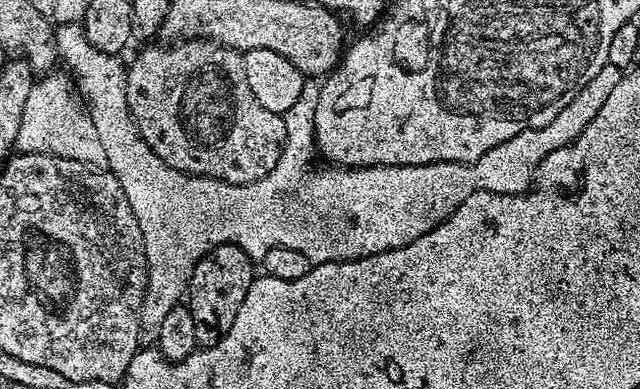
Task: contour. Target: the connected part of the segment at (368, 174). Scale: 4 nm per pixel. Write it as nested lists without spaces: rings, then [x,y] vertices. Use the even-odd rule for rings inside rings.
[[[58,24],[55,30],[56,52],[60,60],[64,61],[68,69],[71,71],[77,89],[80,95],[85,99],[87,111],[79,104],[77,96],[71,92],[71,87],[67,84],[67,79],[63,75],[55,75],[56,73],[47,73],[36,81],[29,93],[29,101],[25,105],[25,113],[21,121],[21,129],[17,129],[16,148],[20,152],[28,151],[29,153],[45,153],[53,157],[65,157],[73,161],[81,161],[92,167],[100,169],[107,168],[111,171],[117,181],[121,184],[121,189],[125,192],[125,197],[129,200],[129,207],[133,209],[134,216],[137,217],[138,224],[141,225],[141,237],[143,238],[143,248],[145,249],[145,257],[147,258],[147,287],[143,291],[143,308],[139,314],[139,342],[143,345],[154,345],[157,341],[157,333],[161,329],[164,318],[174,307],[180,306],[184,302],[187,294],[187,286],[191,280],[193,269],[197,265],[197,261],[201,261],[201,257],[205,257],[207,251],[212,251],[217,245],[225,245],[232,243],[241,249],[245,249],[245,253],[253,261],[262,261],[265,253],[269,253],[269,249],[277,249],[284,247],[285,249],[297,249],[297,253],[305,253],[305,257],[309,257],[311,264],[316,263],[344,263],[350,259],[364,259],[370,255],[377,253],[385,253],[392,251],[398,247],[409,245],[413,241],[417,241],[417,237],[421,237],[425,233],[432,231],[437,225],[441,225],[446,221],[451,214],[461,205],[461,201],[465,201],[465,197],[469,197],[469,193],[474,191],[492,191],[500,195],[522,195],[535,182],[535,174],[541,165],[541,161],[549,153],[553,153],[553,149],[561,149],[562,147],[570,147],[571,143],[581,133],[581,129],[585,129],[585,125],[589,125],[589,121],[593,121],[593,117],[597,117],[597,113],[601,109],[601,105],[605,105],[605,100],[609,97],[609,93],[613,93],[617,81],[621,81],[624,72],[617,66],[607,63],[605,69],[601,69],[601,73],[597,73],[597,77],[593,77],[593,81],[589,81],[589,85],[585,85],[585,89],[581,89],[581,93],[577,93],[577,97],[573,97],[573,101],[569,101],[569,105],[565,105],[565,109],[561,109],[561,113],[557,113],[557,117],[553,117],[553,121],[549,121],[549,125],[541,125],[537,129],[529,129],[525,133],[517,133],[517,137],[509,137],[509,141],[501,141],[501,145],[497,145],[493,149],[489,149],[489,153],[485,153],[475,163],[430,163],[429,165],[405,165],[404,167],[337,167],[334,165],[322,165],[323,167],[315,167],[315,159],[317,160],[317,148],[315,146],[315,114],[317,113],[317,97],[319,96],[320,84],[315,81],[304,82],[301,89],[301,97],[297,97],[297,102],[293,104],[293,109],[289,109],[287,114],[283,116],[285,121],[285,129],[287,136],[285,137],[285,145],[281,153],[281,161],[277,161],[275,168],[265,177],[261,177],[252,183],[245,185],[233,185],[225,181],[217,181],[216,179],[206,179],[200,175],[187,175],[183,171],[178,171],[172,167],[165,165],[163,161],[145,144],[145,141],[139,135],[135,128],[135,123],[128,112],[128,97],[127,97],[127,74],[126,66],[121,65],[122,60],[116,55],[101,53],[99,49],[94,49],[93,45],[89,44],[88,38],[85,37],[84,31],[80,24]]]

